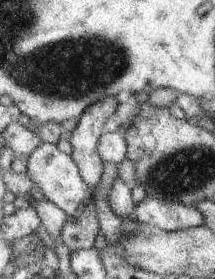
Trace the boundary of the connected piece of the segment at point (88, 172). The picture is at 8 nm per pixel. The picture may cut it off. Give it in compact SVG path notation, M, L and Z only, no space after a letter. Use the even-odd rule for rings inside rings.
M118 94L112 95L90 105L79 118L69 139L72 144L71 156L79 165L84 181L94 193L104 177L104 161L98 153L98 143L106 132L104 125L108 119L116 116L116 109L123 97Z

